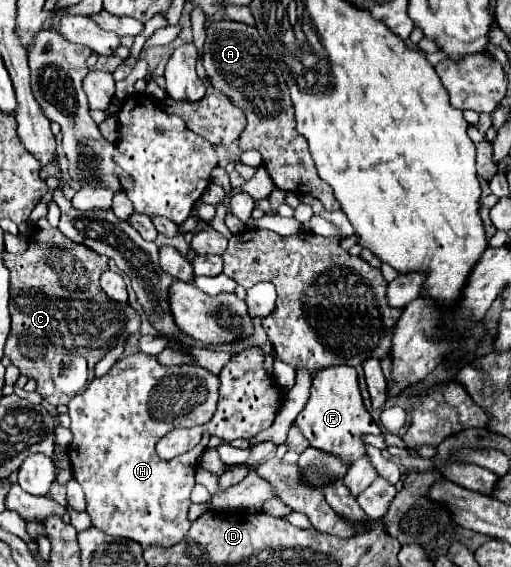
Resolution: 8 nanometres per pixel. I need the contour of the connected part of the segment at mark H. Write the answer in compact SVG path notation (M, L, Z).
M143 352L123 356L105 376L93 378L83 392L75 394L75 398L67 404L67 414L71 418L69 428L73 432L73 442L67 452L73 464L73 478L85 492L87 514L91 516L95 528L107 532L109 536L139 542L143 550L151 546L169 548L185 538L191 526L187 510L191 506L189 494L195 486L195 466L207 448L209 434L205 432L193 450L173 460L161 460L155 452L155 444L175 428L207 424L215 412L217 398L219 378L209 370L201 366L161 366L155 356L147 356Z

